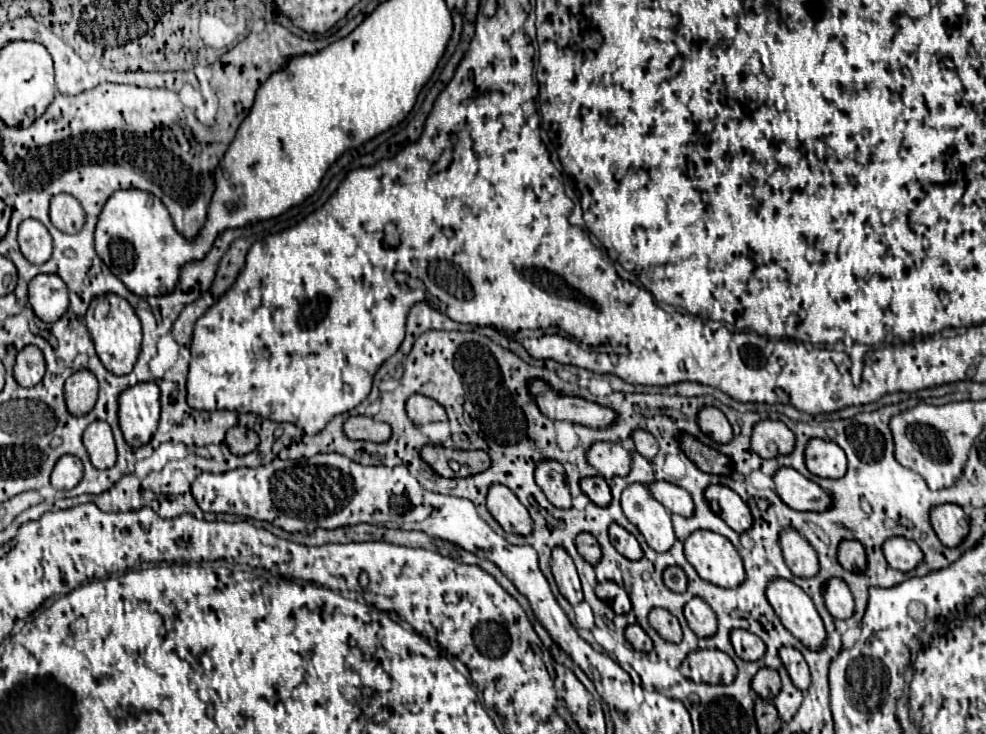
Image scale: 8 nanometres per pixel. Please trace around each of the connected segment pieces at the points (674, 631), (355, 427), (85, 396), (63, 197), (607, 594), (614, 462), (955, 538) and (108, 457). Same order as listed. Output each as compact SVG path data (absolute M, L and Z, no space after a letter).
M652 609L650 611L650 625L658 631L658 635L666 641L672 641L672 643L680 643L682 641L682 629L680 629L680 623L678 619L666 611L666 609Z
M362 415L350 417L344 423L344 433L348 437L360 439L360 441L376 441L376 443L382 443L382 441L388 441L390 431L392 429L390 429L388 423L380 423L380 421L362 417Z
M76 371L66 379L64 399L70 415L80 417L92 411L98 399L98 381L92 371Z
M60 193L50 201L50 219L64 233L78 233L86 221L84 207L72 195Z
M614 581L598 583L598 587L596 587L596 595L598 595L598 597L600 597L608 607L612 607L614 613L618 613L618 615L628 613L628 611L632 609L628 593L624 591L624 587L616 585Z
M596 443L588 451L588 463L602 473L606 481L612 477L624 477L630 473L632 467L632 455L618 443Z
M938 505L930 513L932 527L946 547L958 547L970 531L970 523L962 507L958 505Z
M94 421L84 431L84 447L96 469L108 469L116 463L116 443L106 421Z

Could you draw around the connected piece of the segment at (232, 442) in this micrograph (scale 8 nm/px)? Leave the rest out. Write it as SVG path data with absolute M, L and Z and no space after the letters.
M236 425L226 433L226 443L234 455L252 453L258 447L258 441L260 441L258 435L252 429L242 425Z

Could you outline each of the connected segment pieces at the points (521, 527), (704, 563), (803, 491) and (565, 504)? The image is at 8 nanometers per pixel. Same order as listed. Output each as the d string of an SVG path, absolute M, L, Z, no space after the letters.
M492 485L488 491L488 511L492 517L502 525L506 533L516 535L530 535L532 533L532 519L526 507L518 501L516 493L504 485Z
M694 531L684 543L684 553L698 575L718 587L738 587L746 579L740 553L724 535Z
M782 467L774 475L774 485L778 497L796 511L828 511L832 507L832 497L818 483L806 479L792 467Z
M544 461L536 467L536 483L546 493L548 501L558 509L570 509L572 497L566 483L564 467L556 461Z

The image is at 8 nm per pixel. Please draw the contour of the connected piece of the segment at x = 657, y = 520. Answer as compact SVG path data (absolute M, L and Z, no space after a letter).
M634 483L622 491L622 511L630 523L634 523L644 535L646 543L658 551L668 551L676 537L666 507L652 497L646 485Z

